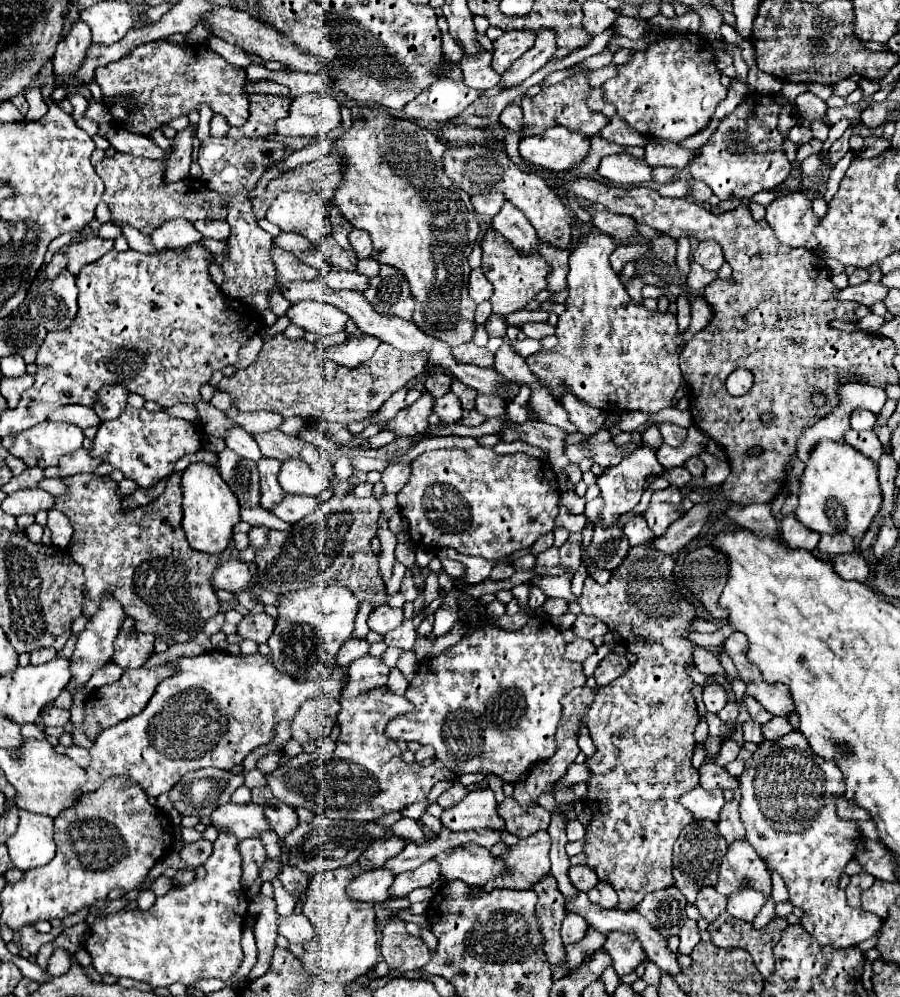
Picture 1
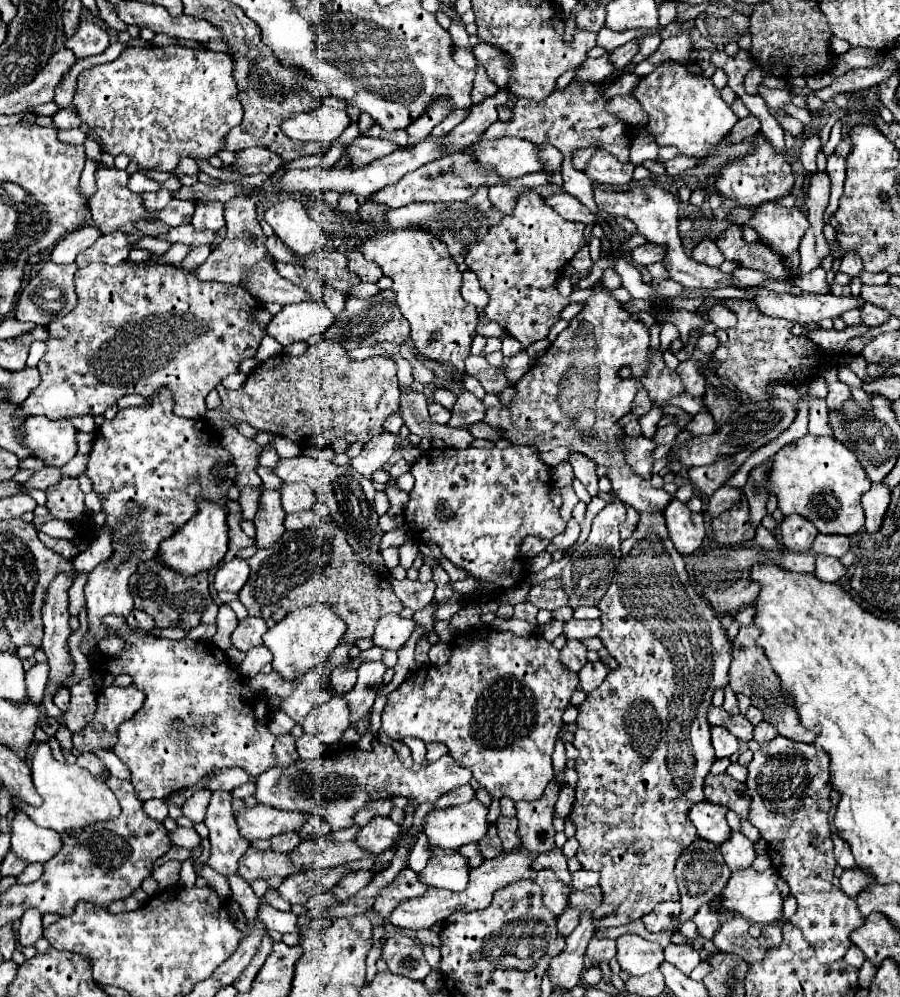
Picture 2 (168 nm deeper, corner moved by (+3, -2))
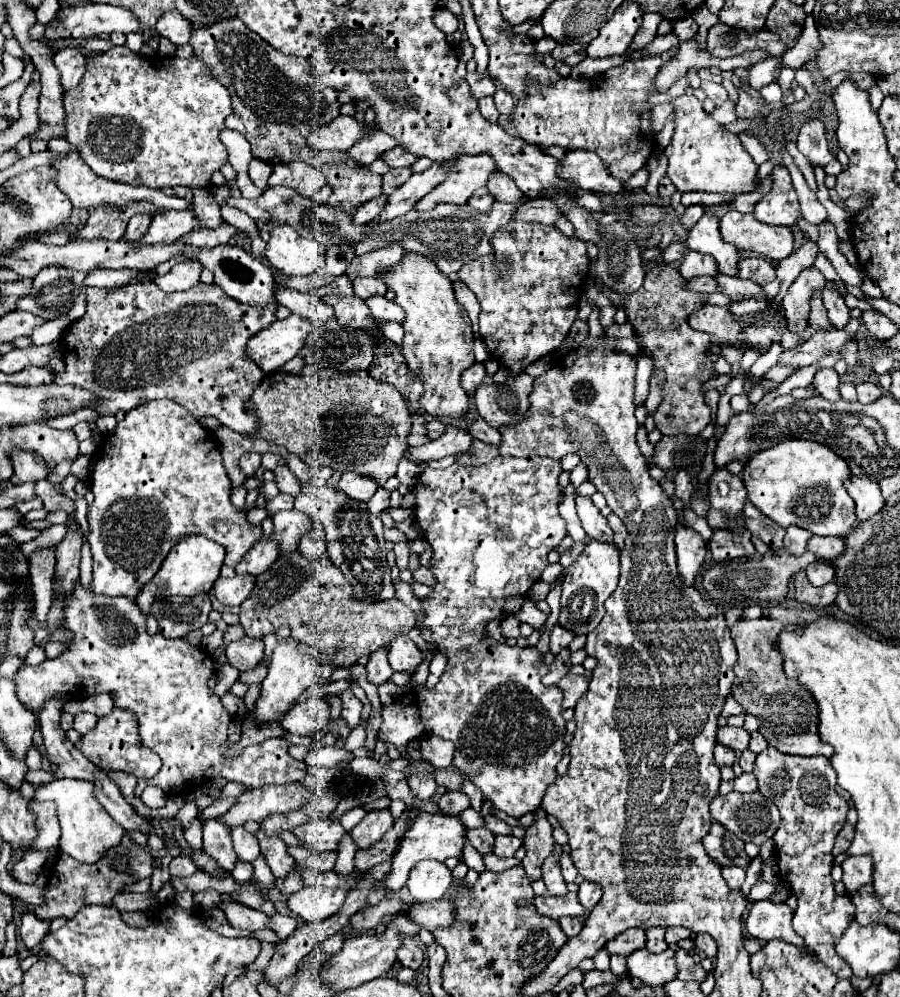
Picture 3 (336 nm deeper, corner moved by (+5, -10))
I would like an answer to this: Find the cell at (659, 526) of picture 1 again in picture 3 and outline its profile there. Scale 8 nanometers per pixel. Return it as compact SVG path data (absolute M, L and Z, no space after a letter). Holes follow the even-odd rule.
M676 527L676 553L678 553L678 573L688 587L694 587L696 577L702 569L706 557L706 545L702 537L690 527Z

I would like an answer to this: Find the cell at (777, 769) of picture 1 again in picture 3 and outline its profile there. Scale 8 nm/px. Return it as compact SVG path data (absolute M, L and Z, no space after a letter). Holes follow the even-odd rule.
M766 747L754 765L758 779L758 791L770 797L782 815L782 823L774 833L776 861L780 877L790 883L792 893L798 897L798 909L794 911L794 931L806 941L806 947L830 967L838 977L852 977L850 967L838 959L834 943L838 935L846 931L854 917L854 903L850 897L840 897L834 891L830 869L834 865L832 847L834 839L846 823L848 803L836 793L836 771L826 757L792 757L782 755L776 747Z

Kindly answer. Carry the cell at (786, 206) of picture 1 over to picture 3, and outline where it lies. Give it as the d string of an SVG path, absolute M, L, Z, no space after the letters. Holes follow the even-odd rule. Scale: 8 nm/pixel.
M728 211L720 219L720 233L722 233L722 239L726 243L732 243L734 247L738 247L742 251L754 251L760 257L774 259L774 261L786 259L792 253L792 249L794 249L794 233L788 227L770 227L766 223L756 221L756 217L752 213Z

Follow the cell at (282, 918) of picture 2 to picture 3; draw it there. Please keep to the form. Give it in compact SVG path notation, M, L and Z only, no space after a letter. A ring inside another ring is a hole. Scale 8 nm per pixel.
M222 901L220 909L226 913L226 919L232 927L236 929L246 929L246 931L256 931L256 929L264 929L268 923L268 915L242 907L238 903L230 903L230 901Z

